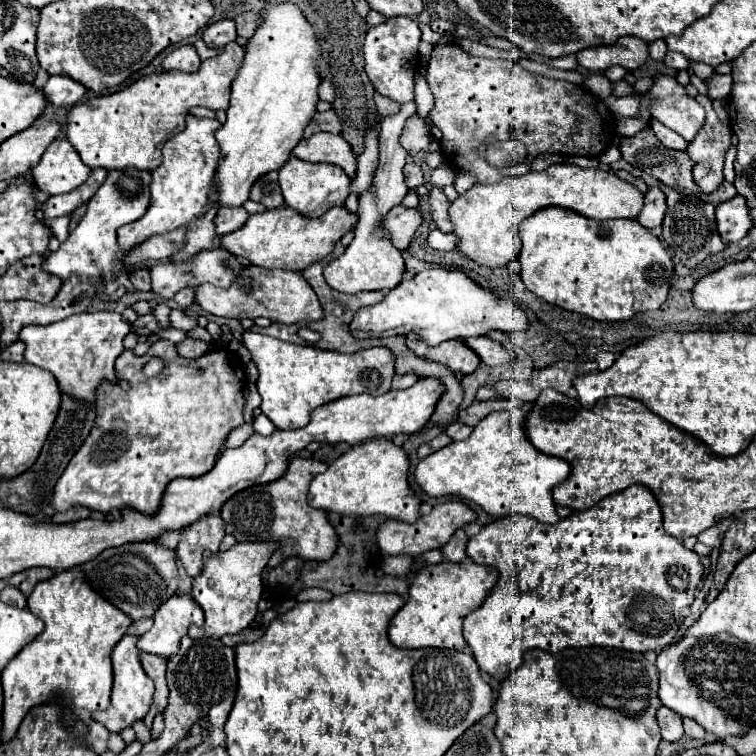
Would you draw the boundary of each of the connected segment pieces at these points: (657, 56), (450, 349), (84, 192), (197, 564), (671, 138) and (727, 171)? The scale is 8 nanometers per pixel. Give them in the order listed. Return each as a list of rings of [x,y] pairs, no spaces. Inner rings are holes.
[[[657,39],[657,41],[653,41],[653,43],[649,45],[649,57],[651,57],[651,59],[663,61],[665,53],[667,53],[667,43],[665,43],[663,39]]]
[[[409,333],[407,335],[407,345],[409,349],[429,361],[437,361],[447,365],[455,375],[469,375],[477,369],[477,365],[481,363],[481,359],[477,357],[477,353],[473,349],[467,349],[467,345],[463,345],[463,341],[445,341],[437,347],[427,345],[419,335]]]
[[[97,167],[97,169],[91,171],[89,179],[81,187],[77,187],[75,191],[65,193],[65,195],[49,197],[49,201],[43,205],[43,217],[45,219],[53,219],[53,217],[61,217],[61,215],[73,213],[73,209],[77,209],[79,205],[87,203],[95,195],[95,191],[105,181],[105,177],[107,177],[107,171]]]
[[[207,515],[197,523],[181,529],[177,557],[183,563],[189,577],[197,577],[203,571],[203,551],[219,551],[225,537],[225,525],[221,515]]]
[[[652,117],[649,123],[651,123],[651,129],[655,131],[657,139],[659,139],[667,149],[679,149],[679,151],[685,151],[685,149],[687,149],[687,141],[685,141],[681,135],[673,133],[671,129],[667,129],[665,125],[661,125],[659,121],[655,121]]]
[[[731,147],[731,149],[727,151],[727,157],[725,157],[724,161],[724,179],[730,183],[733,183],[735,179],[735,171],[733,167],[733,161],[735,161],[735,153],[737,153],[737,149],[735,149],[735,147]]]

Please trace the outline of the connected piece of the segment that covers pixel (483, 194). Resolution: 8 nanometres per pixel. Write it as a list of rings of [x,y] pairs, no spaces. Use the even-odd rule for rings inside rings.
[[[557,163],[549,165],[545,171],[507,177],[499,183],[477,183],[459,195],[449,207],[449,217],[455,225],[453,233],[461,239],[457,247],[479,265],[491,269],[505,267],[519,255],[521,221],[547,205],[569,207],[591,219],[637,219],[643,209],[643,195],[635,185],[619,179],[613,171],[583,169],[569,163]]]

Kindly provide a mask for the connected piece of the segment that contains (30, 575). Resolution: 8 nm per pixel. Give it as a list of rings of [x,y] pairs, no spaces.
[[[41,567],[25,569],[25,571],[21,571],[21,573],[13,575],[13,577],[9,577],[7,583],[13,585],[13,587],[17,587],[17,589],[21,589],[25,595],[29,595],[29,593],[33,591],[33,587],[35,587],[39,581],[49,579],[53,573],[55,573],[53,569],[41,569]]]

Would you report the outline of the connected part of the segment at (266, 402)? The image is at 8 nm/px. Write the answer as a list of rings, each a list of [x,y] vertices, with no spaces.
[[[245,331],[243,333],[243,345],[251,351],[251,357],[259,369],[259,379],[257,379],[257,389],[263,397],[261,411],[275,423],[279,429],[301,429],[309,423],[311,411],[331,403],[339,397],[345,395],[359,395],[359,393],[369,393],[369,395],[383,395],[385,391],[391,389],[391,379],[395,375],[395,355],[387,347],[373,347],[373,349],[363,349],[351,355],[337,353],[337,351],[325,351],[313,345],[295,345],[287,343],[275,337],[267,337],[255,331]]]

